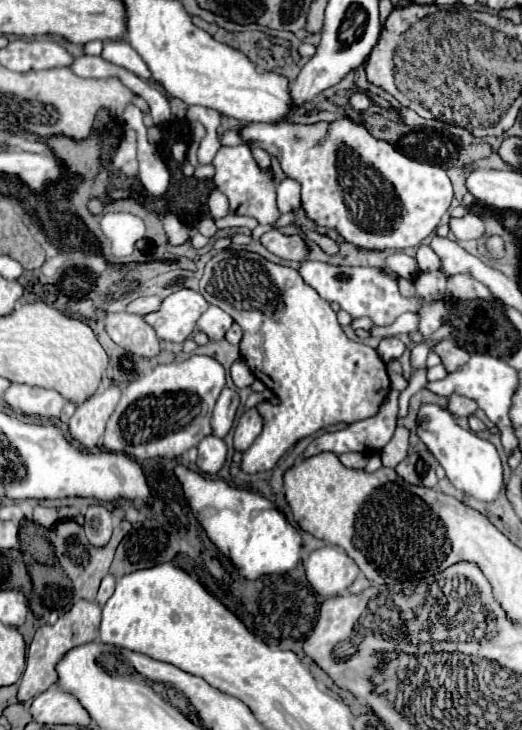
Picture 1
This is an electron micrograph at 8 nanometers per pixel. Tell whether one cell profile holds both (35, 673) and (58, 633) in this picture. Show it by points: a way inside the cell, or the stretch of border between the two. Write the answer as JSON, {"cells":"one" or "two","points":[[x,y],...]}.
{"cells":"one","points":[[49,654]]}

